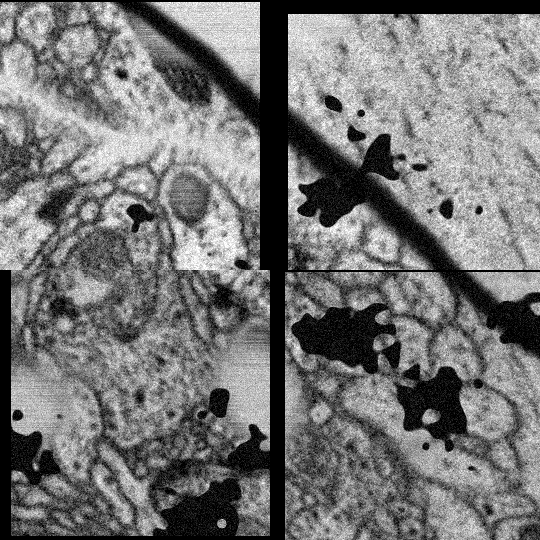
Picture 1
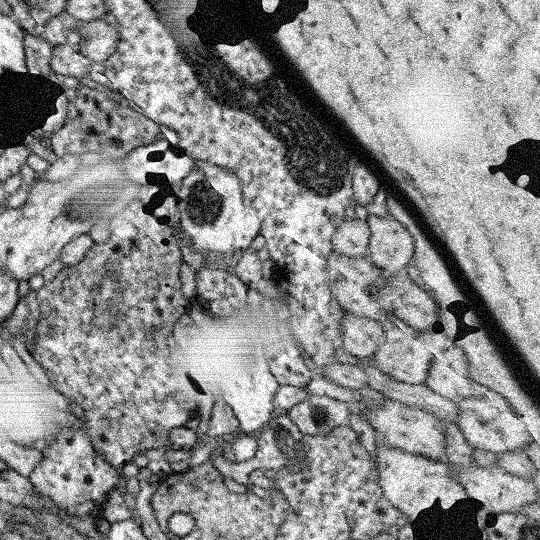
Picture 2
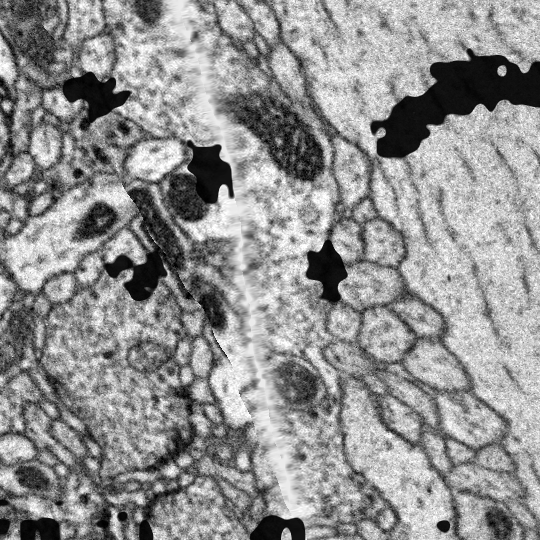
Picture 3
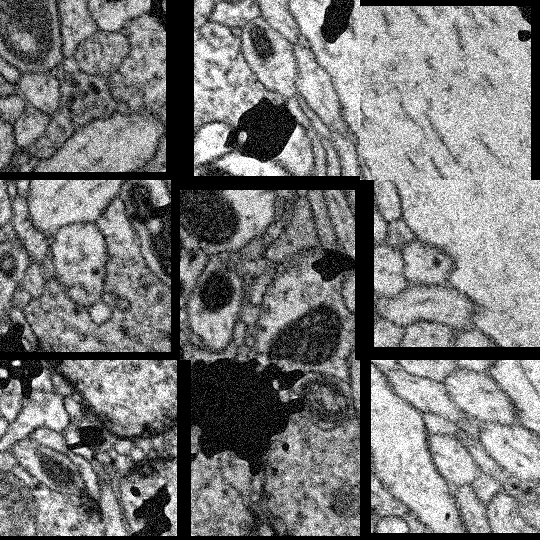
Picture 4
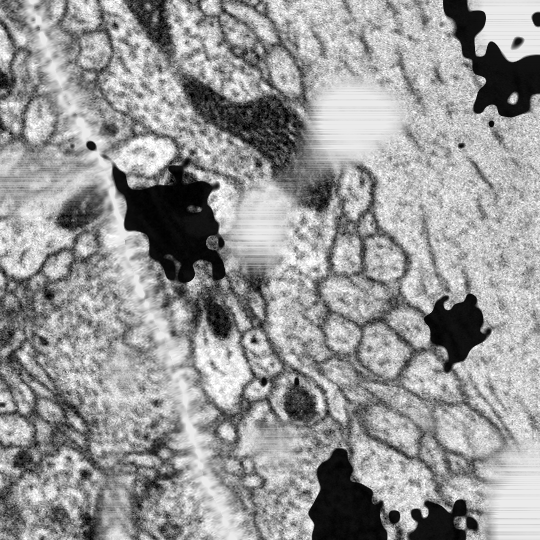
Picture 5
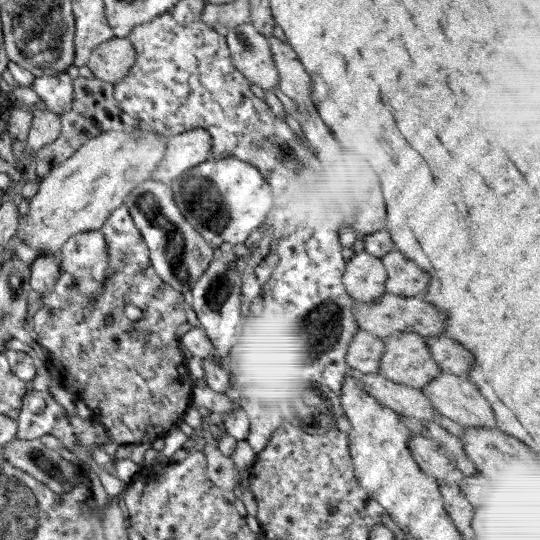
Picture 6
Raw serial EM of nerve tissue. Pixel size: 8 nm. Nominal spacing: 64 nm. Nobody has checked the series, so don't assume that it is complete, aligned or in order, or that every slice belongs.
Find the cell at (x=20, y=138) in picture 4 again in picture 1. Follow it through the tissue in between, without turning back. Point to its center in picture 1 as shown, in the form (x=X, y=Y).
(x=17, y=63)

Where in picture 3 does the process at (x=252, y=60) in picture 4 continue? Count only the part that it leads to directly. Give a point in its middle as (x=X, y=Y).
(x=232, y=20)

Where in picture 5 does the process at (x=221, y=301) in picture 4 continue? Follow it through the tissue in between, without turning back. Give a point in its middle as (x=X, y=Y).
(x=217, y=351)

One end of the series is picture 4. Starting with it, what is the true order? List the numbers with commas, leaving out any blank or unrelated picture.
4, 6, 3, 5, 2, 1

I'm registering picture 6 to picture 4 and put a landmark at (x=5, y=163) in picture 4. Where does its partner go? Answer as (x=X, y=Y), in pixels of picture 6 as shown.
(x=20, y=172)

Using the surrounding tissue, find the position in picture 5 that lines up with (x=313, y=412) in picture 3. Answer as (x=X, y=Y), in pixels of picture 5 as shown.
(x=318, y=429)

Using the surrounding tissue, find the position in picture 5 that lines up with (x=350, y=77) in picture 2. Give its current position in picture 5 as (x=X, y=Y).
(x=374, y=61)

